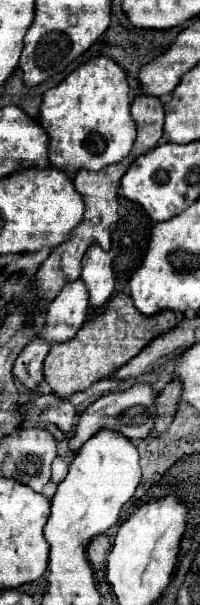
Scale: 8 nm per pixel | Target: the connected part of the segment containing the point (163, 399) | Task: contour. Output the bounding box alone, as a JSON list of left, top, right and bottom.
[156,380,180,420]

